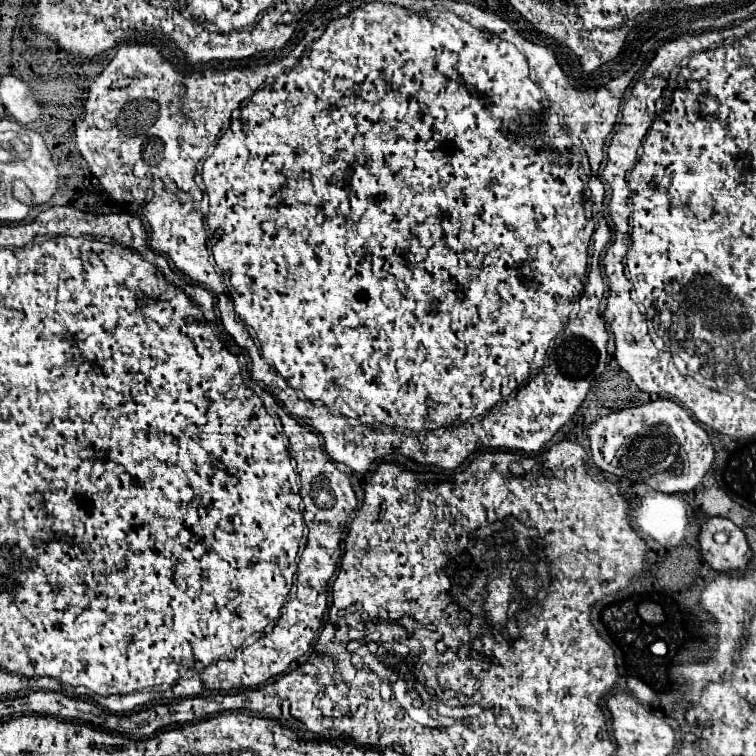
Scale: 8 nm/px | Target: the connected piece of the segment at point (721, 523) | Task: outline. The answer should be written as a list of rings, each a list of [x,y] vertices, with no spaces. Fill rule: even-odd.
[[[711,517],[701,525],[699,545],[703,559],[715,571],[729,571],[729,569],[743,569],[751,561],[751,549],[743,531],[725,517]],[[713,533],[727,533],[729,541],[725,545],[717,545],[713,541]]]

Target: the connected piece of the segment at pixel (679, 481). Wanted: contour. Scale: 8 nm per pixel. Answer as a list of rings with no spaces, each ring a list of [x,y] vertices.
[[[657,399],[633,407],[633,411],[609,413],[591,423],[587,437],[593,461],[601,471],[633,483],[645,483],[661,493],[687,493],[695,489],[715,457],[707,433],[671,399]]]

